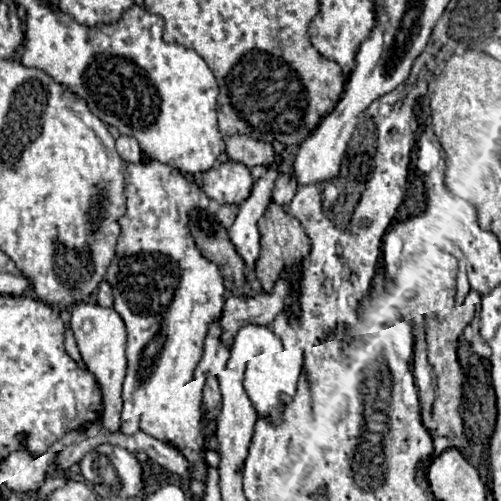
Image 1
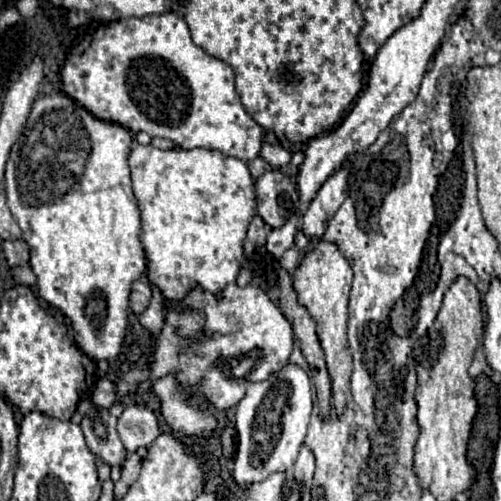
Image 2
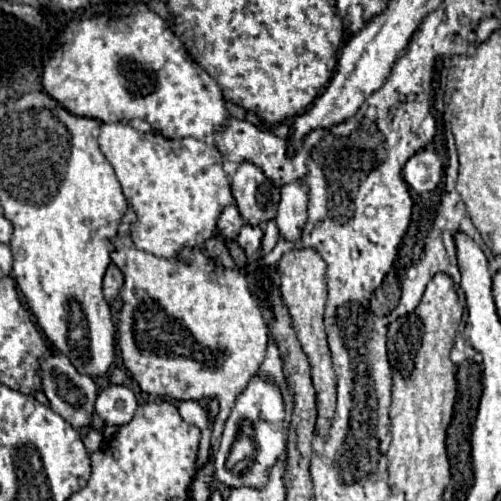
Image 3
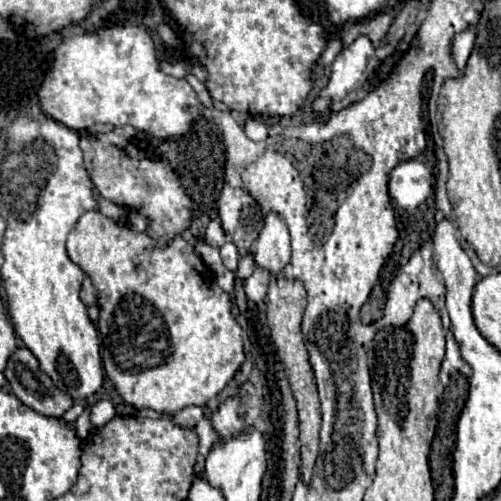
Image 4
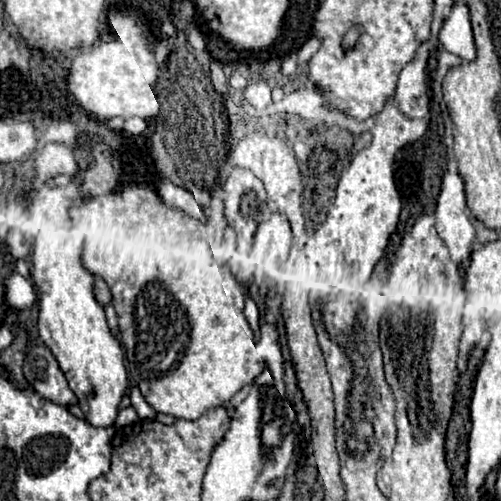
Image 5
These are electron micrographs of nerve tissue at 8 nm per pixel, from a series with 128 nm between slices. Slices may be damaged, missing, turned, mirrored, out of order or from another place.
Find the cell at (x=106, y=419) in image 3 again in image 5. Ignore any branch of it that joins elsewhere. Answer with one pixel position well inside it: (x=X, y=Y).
(x=128, y=416)

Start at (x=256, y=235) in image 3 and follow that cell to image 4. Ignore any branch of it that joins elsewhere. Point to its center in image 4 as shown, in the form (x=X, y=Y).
(x=230, y=256)

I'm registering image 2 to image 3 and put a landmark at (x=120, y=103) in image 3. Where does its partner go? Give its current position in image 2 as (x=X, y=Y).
(x=142, y=117)

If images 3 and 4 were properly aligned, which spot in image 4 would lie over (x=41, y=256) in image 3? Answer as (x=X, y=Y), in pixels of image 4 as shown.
(x=27, y=265)

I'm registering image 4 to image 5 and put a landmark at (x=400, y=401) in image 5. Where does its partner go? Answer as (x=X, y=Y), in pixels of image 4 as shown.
(x=384, y=424)

